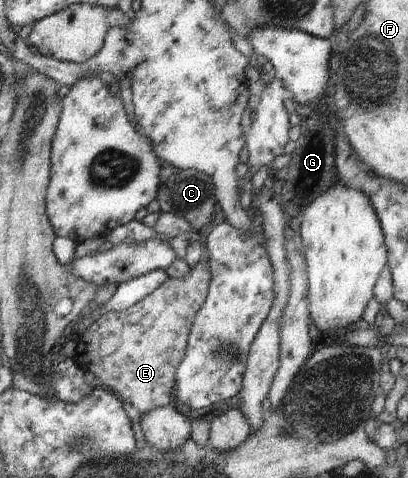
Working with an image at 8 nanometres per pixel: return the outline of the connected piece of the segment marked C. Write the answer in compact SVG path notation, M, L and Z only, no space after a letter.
M166 161L161 162L160 188L157 199L162 210L183 216L193 226L193 233L206 228L216 212L216 187L212 177L196 169L177 169Z

